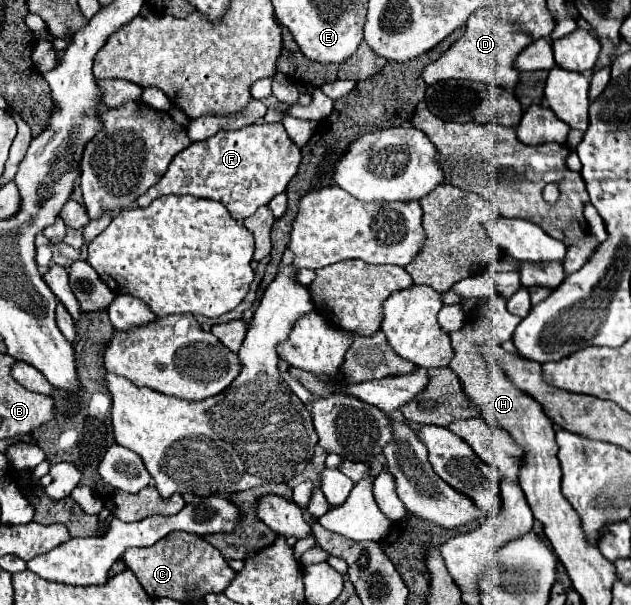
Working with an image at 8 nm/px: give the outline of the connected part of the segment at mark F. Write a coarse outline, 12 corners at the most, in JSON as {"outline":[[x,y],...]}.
{"outline":[[259,122],[177,154],[137,198],[189,194],[241,222],[287,188],[301,150]]}

